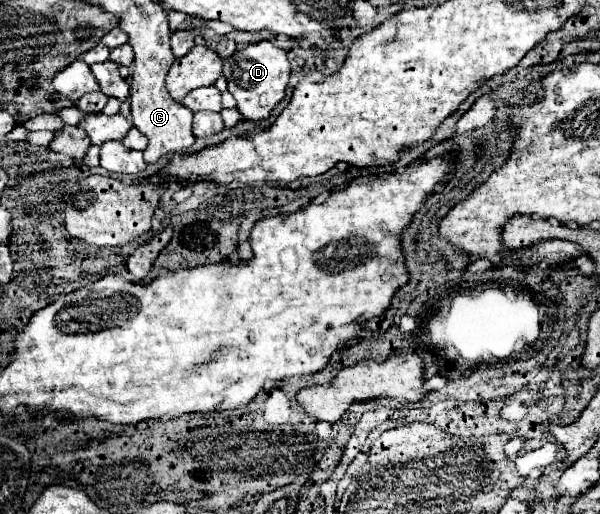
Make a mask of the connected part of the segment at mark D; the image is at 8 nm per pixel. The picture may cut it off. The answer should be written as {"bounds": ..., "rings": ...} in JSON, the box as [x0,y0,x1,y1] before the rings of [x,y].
{"bounds":[224,41,290,121],"rings":[[[258,41],[246,45],[224,61],[224,77],[228,81],[228,91],[238,101],[238,111],[242,117],[260,121],[266,119],[274,105],[284,97],[290,77],[290,61],[286,51],[278,49],[272,41]]]}

